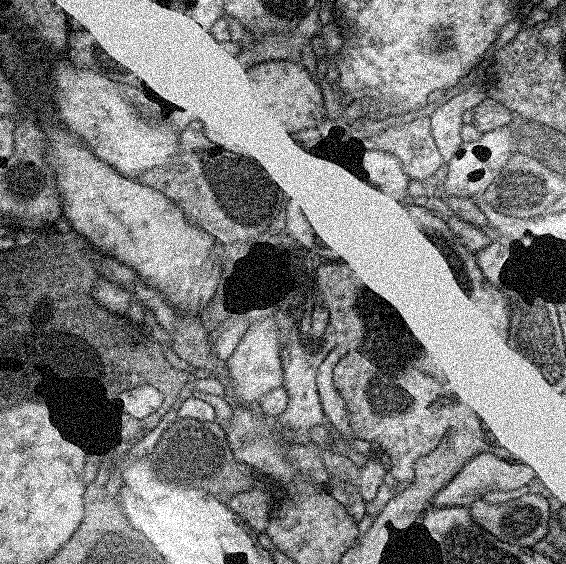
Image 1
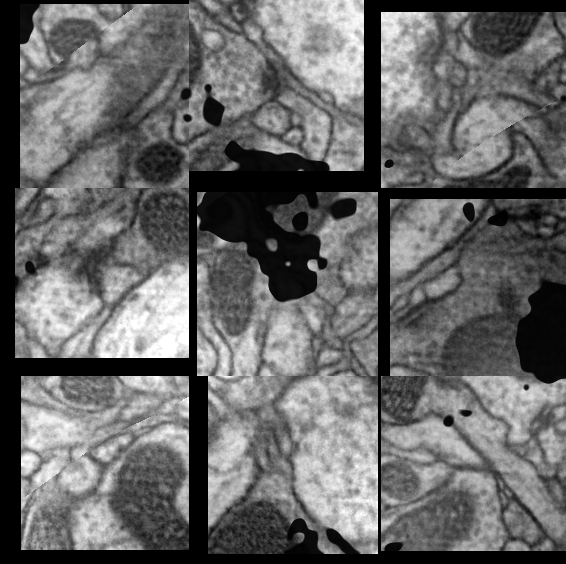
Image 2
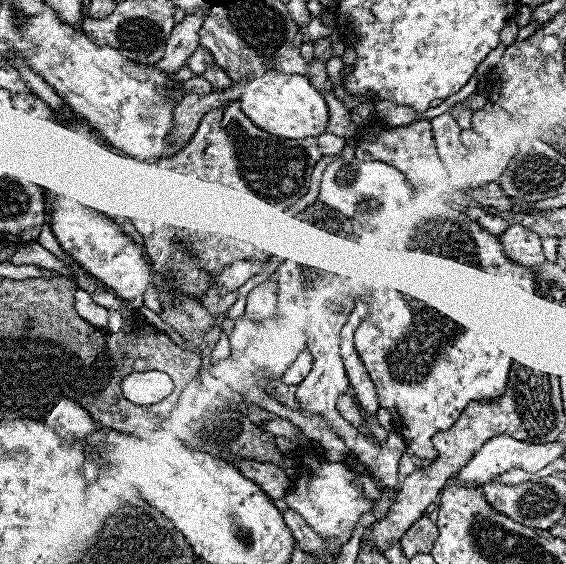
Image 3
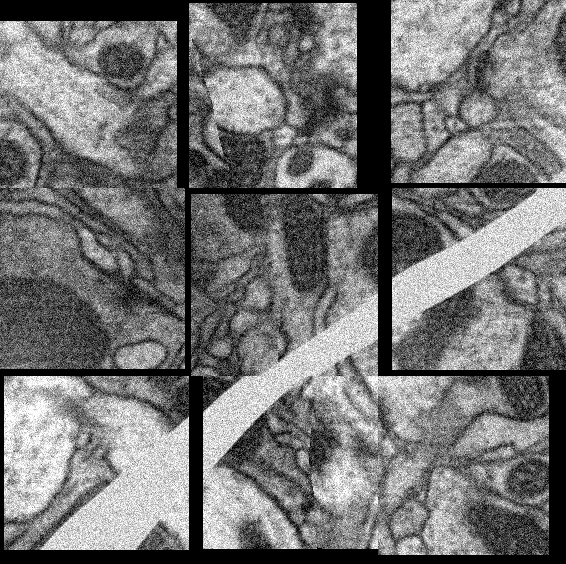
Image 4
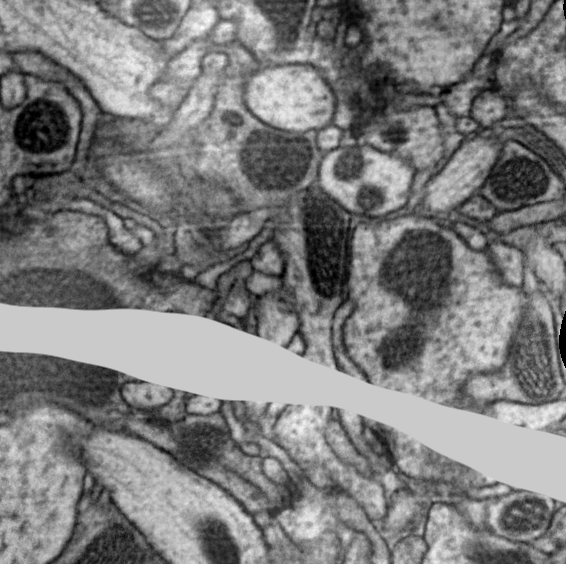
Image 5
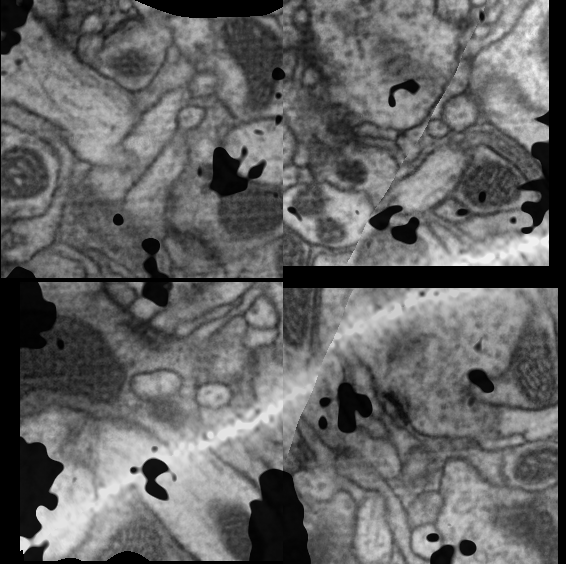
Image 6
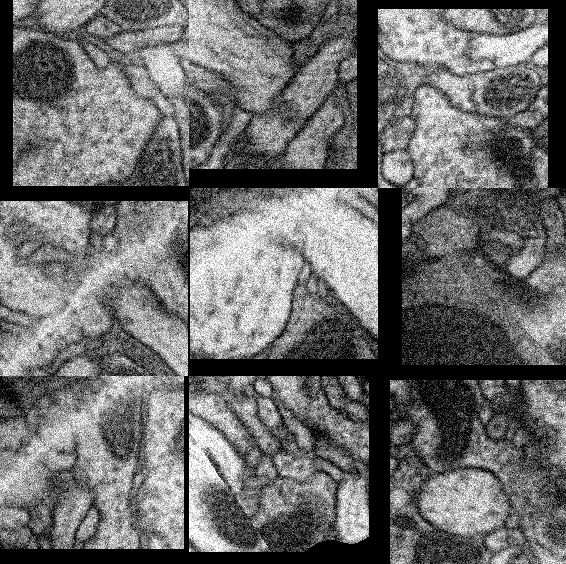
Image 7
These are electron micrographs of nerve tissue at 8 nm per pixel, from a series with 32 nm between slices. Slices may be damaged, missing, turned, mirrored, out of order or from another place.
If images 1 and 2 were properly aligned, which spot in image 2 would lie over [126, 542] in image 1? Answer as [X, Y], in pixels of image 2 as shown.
[249, 513]

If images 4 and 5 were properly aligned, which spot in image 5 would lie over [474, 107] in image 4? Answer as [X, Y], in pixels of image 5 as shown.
[486, 106]

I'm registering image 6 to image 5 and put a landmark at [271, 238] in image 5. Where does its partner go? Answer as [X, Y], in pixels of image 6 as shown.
[266, 289]

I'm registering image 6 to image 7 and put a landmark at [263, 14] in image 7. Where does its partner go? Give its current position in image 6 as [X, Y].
[102, 64]

